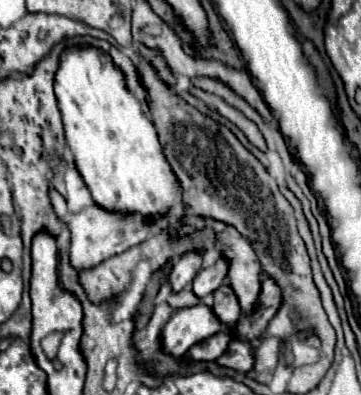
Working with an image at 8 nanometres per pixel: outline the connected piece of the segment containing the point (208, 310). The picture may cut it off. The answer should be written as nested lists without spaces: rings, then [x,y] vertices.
[[[200,302],[196,306],[180,308],[162,330],[162,350],[180,356],[200,340],[214,336],[220,328],[222,322],[214,316],[212,306]]]

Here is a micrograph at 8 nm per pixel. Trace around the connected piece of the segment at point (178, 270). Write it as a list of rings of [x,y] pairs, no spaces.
[[[196,250],[184,252],[170,272],[172,290],[178,292],[182,288],[190,288],[190,284],[192,284],[194,276],[198,274],[200,266],[202,266],[202,252],[196,252]]]

